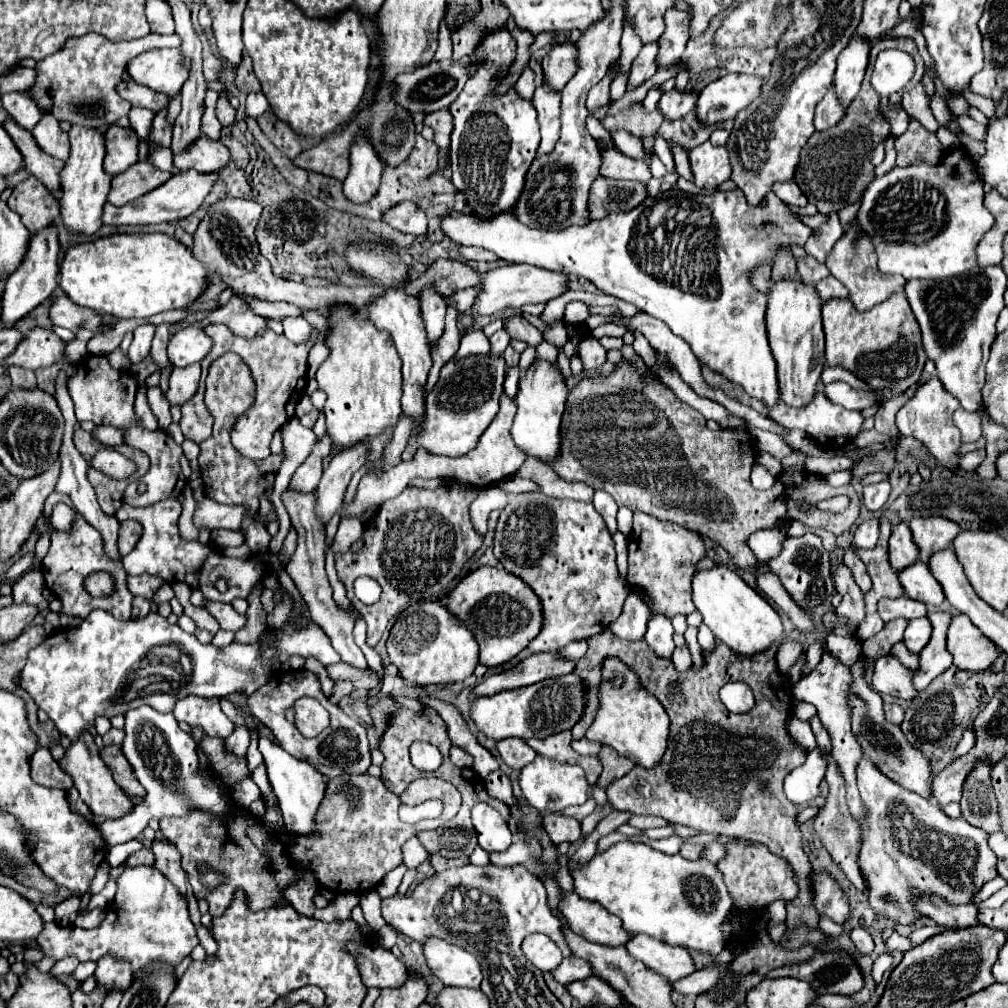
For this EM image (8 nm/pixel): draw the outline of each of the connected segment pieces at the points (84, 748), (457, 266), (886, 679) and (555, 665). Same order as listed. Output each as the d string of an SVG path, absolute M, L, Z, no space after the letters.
M83 732L77 738L77 742L69 744L69 748L65 750L65 756L59 760L59 766L61 766L63 772L67 772L71 776L73 786L79 790L79 796L91 808L93 814L103 814L107 818L125 816L127 812L131 812L133 802L115 784L113 776L109 776L109 770L105 768L105 762L101 760L101 756L97 756L97 752L99 752L99 748L95 746L95 740L93 740L91 732Z
M437 258L423 276L419 276L417 280L413 280L413 284L409 284L409 292L413 292L413 296L417 296L417 292L421 292L421 288L425 288L425 284L429 284L429 280L433 280L433 284L437 284L437 288L441 288L443 296L451 296L453 292L475 286L479 282L479 274L469 264Z
M891 655L881 656L875 660L871 684L875 692L895 696L901 700L913 700L918 696L911 680L911 672Z
M539 652L523 658L515 668L505 670L501 674L493 674L489 680L483 680L475 688L475 696L491 696L501 690L529 686L541 682L545 678L563 676L575 670L575 660L561 658L557 652Z

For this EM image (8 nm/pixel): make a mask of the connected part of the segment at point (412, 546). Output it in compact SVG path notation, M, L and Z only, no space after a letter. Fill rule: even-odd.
M453 482L451 488L437 490L405 488L401 496L379 506L377 514L365 522L363 536L351 544L345 554L335 556L337 574L345 584L347 598L367 620L367 646L377 646L389 620L401 608L427 598L437 598L461 572L463 564L481 548L483 538L473 530L469 520L469 506L477 494L477 486L463 482ZM361 574L375 578L383 590L379 602L371 606L359 602L353 594L353 582Z

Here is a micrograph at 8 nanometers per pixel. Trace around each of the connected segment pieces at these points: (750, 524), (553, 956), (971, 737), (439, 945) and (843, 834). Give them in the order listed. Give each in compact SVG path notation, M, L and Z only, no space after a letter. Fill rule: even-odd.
M621 358L621 362L615 364L615 368L613 368L611 374L599 374L599 372L597 372L597 374L593 374L593 376L589 376L589 378L583 378L583 380L569 392L569 400L567 400L567 404L565 404L565 416L561 418L561 450L559 450L559 458L553 460L553 462L549 462L549 466L551 466L561 478L565 478L565 480L569 480L569 482L585 482L585 484L591 486L593 490L605 490L605 492L609 492L619 506L627 506L629 510L641 510L641 512L647 512L647 514L651 514L651 516L655 516L655 518L659 518L659 520L669 520L669 522L675 522L675 524L679 524L679 526L683 526L683 528L687 528L687 530L699 532L701 536L709 536L713 542L717 542L717 544L721 544L723 548L729 550L729 554L733 556L733 560L735 560L735 564L737 564L739 568L745 568L745 570L751 570L751 572L757 572L757 560L755 560L753 552L751 552L749 546L747 546L747 538L749 538L753 532L763 530L763 528L771 528L771 526L775 526L777 522L799 520L799 522L807 524L809 528L825 528L825 530L829 530L829 532L833 532L833 534L843 534L843 532L849 530L849 528L855 524L855 520L859 518L859 496L857 496L857 492L853 490L853 486L849 484L849 486L841 486L841 488L829 488L829 484L825 482L823 476L813 476L813 474L779 476L779 478L777 478L779 482L775 482L775 486L773 486L771 490L767 490L767 492L755 490L755 488L751 486L751 482L749 482L749 474L751 474L751 468L753 468L753 464L755 464L755 458L757 458L757 442L755 442L755 438L753 438L747 430L719 430L719 432L711 432L711 430L707 428L707 424L705 424L705 418L703 418L697 410L693 410L691 406L687 406L685 402L681 402L681 400L675 396L675 392L659 378L657 372L651 370L649 374L641 374L641 372L635 368L633 362ZM839 494L847 494L847 496L849 496L851 502L849 502L847 510L843 510L843 512L839 512L839 514L833 514L833 512L823 512L823 510L817 508L817 502L819 502L819 500L831 498L831 496L839 496ZM801 498L809 504L809 510L807 510L807 512L803 512L803 508L799 506Z
M531 934L523 942L523 952L531 964L541 968L543 972L551 972L563 960L559 946L545 934Z
M969 726L969 728L963 732L963 738L961 738L959 746L957 746L957 756L965 756L973 746L975 746L975 730Z
M427 940L423 950L431 972L445 986L479 988L483 976L477 958L471 952L445 940Z
M817 714L809 720L809 724L811 724L811 730L813 730L813 734L815 734L817 748L823 752L823 756L825 756L825 760L827 760L827 776L825 776L825 780L827 780L827 784L829 784L827 804L825 804L823 810L819 810L813 828L815 828L817 836L821 838L823 846L825 846L825 848L829 850L829 854L833 856L833 860L835 860L835 862L839 864L839 868L847 874L847 878L851 880L851 884L853 884L859 892L867 894L867 882L865 882L863 872L861 872L861 868L859 868L861 828L859 828L857 820L851 816L851 812L849 812L849 808L847 808L847 802L845 802L845 780L843 780L841 772L839 772L839 766L837 766L835 758L831 756L831 750L833 750L833 748L831 748L831 736L829 736L829 732L823 728L823 724L821 724L821 720L819 720Z

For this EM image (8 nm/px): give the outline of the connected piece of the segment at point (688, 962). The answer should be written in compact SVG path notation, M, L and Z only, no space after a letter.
M633 936L627 950L635 960L641 960L669 982L677 982L695 972L695 962L685 948L661 944L661 940L649 940L649 936Z

